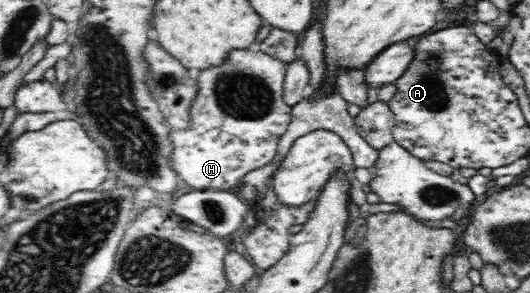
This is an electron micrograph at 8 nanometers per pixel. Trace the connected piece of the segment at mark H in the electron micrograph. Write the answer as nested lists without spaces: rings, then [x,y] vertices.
[[[232,49],[226,52],[225,62],[200,71],[198,90],[190,102],[190,126],[171,128],[168,138],[172,150],[168,154],[170,169],[178,179],[198,191],[230,191],[238,186],[248,172],[266,166],[276,156],[276,144],[290,124],[292,106],[283,98],[287,64],[261,50]]]

